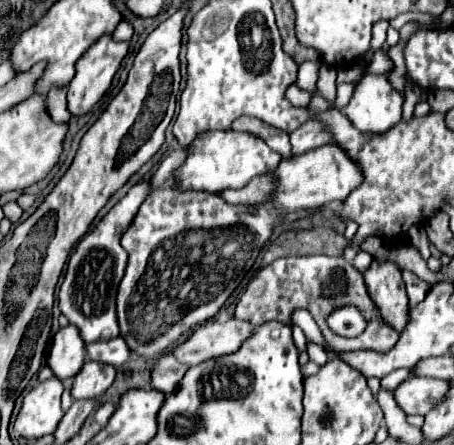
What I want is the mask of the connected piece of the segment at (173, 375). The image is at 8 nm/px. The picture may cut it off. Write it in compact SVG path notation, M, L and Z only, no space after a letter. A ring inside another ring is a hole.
M170 352L162 354L156 370L152 372L152 386L156 386L158 390L162 390L164 394L168 394L170 390L174 390L174 386L178 386L178 382L182 380L182 374L186 374L188 366L182 366L182 362L178 362Z

